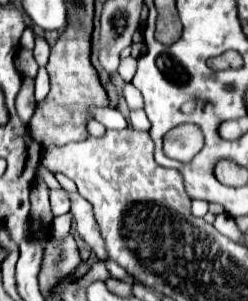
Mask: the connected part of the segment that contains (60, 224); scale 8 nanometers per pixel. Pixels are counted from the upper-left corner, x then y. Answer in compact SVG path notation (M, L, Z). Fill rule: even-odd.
M70 213L53 218L53 228L51 228L51 232L53 232L53 238L55 238L57 242L61 242L61 240L63 240L63 238L69 234L69 230L71 230L71 224L73 224L73 216L71 216Z

